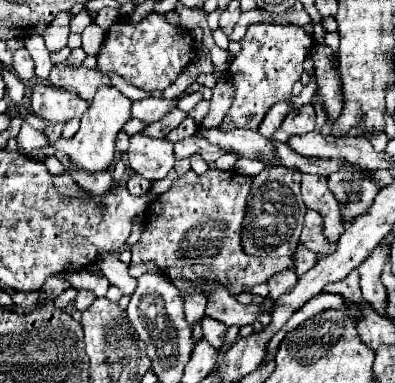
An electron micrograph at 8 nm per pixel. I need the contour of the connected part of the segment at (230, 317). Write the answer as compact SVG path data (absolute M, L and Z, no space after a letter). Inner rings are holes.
M217 288L211 296L209 296L209 302L207 302L207 308L205 308L205 314L227 324L227 326L245 326L245 324L255 324L259 320L259 316L263 312L271 314L273 312L273 304L277 300L273 298L263 298L263 304L249 304L249 306L243 306L235 300L233 294L229 294L225 288Z

